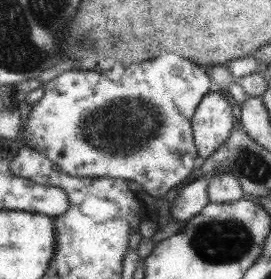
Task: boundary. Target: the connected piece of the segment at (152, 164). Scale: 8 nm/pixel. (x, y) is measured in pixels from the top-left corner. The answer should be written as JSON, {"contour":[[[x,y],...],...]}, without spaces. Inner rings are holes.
{"contour":[[[169,53],[169,55],[157,57],[153,61],[143,61],[137,67],[131,67],[129,65],[129,67],[123,69],[121,65],[115,65],[115,67],[111,67],[111,69],[105,72],[79,70],[58,71],[56,76],[48,83],[41,84],[43,96],[32,105],[31,118],[27,124],[23,124],[23,131],[19,133],[16,139],[20,148],[29,146],[29,148],[39,152],[39,154],[46,156],[57,168],[71,177],[111,177],[113,179],[123,179],[124,181],[134,181],[141,186],[142,191],[156,200],[163,198],[171,187],[175,187],[177,183],[181,183],[191,173],[191,169],[195,167],[193,161],[195,161],[196,145],[194,143],[193,131],[190,127],[190,120],[198,108],[198,103],[207,93],[210,93],[211,87],[204,67],[193,64],[191,61],[187,61],[187,59],[181,59],[181,57],[173,55],[173,53]]]}

